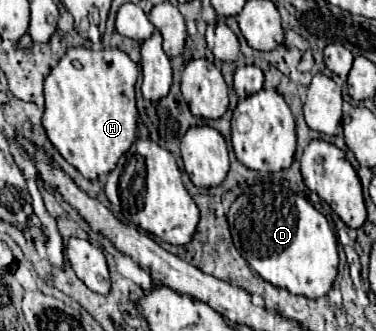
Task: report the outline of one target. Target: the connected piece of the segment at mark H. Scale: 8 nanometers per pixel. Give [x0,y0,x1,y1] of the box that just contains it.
[42,47,138,181]

